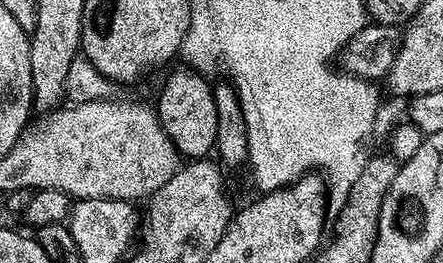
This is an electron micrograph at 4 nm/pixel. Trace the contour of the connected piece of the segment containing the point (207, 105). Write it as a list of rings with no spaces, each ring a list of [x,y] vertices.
[[[188,66],[180,67],[166,78],[157,96],[155,111],[178,153],[189,160],[200,160],[208,157],[216,146],[214,85],[208,84],[202,73]]]

